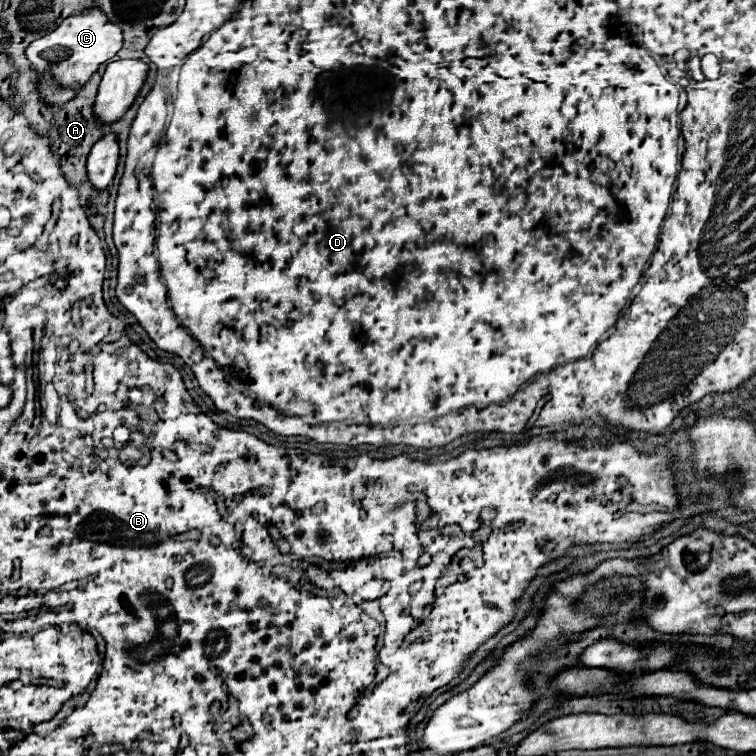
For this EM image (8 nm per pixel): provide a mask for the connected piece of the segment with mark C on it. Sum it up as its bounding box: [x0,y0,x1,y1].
[26,10,122,106]

